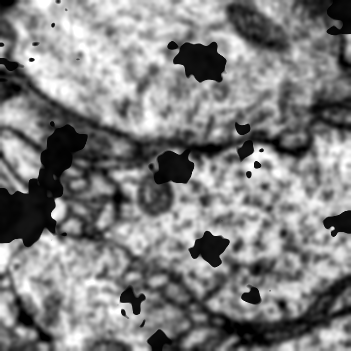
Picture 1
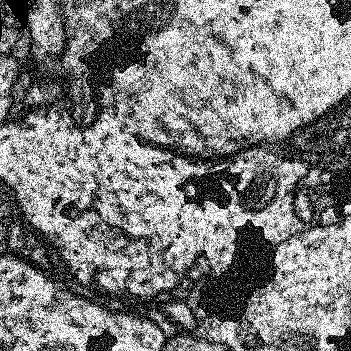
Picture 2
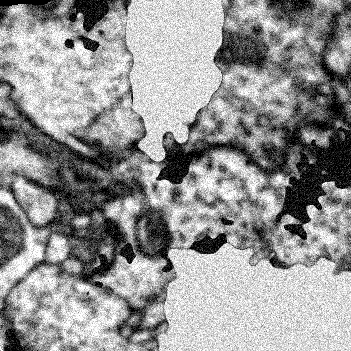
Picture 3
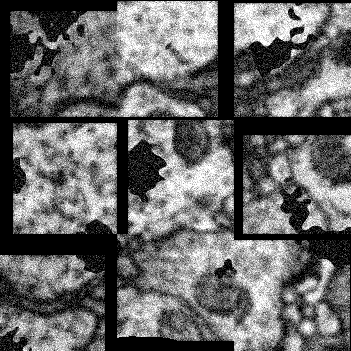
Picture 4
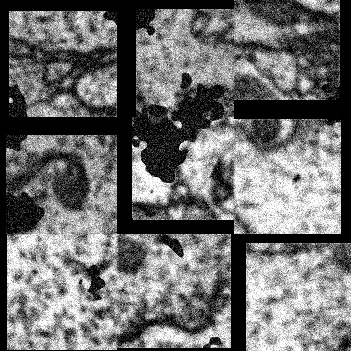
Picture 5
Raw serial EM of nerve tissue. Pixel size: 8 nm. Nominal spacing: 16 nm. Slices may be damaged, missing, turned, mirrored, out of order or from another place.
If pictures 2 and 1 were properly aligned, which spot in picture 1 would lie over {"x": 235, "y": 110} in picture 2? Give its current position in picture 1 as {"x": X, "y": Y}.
{"x": 182, "y": 104}

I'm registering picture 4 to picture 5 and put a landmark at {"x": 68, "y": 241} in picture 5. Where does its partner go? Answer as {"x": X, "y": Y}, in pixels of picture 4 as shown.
{"x": 62, "y": 143}

